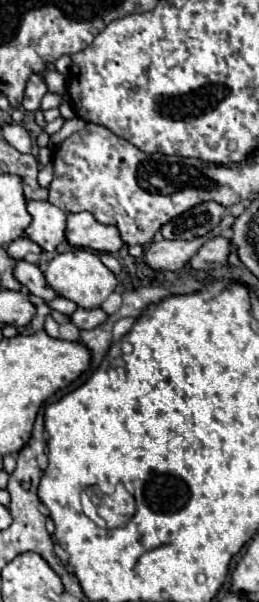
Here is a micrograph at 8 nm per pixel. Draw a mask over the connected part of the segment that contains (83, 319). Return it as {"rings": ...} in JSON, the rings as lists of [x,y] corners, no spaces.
{"rings":[[[79,307],[73,315],[71,315],[71,321],[79,327],[79,329],[95,329],[97,325],[105,323],[107,321],[107,313],[103,313],[101,307],[97,309],[83,309]]]}

